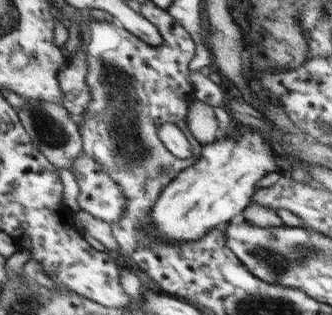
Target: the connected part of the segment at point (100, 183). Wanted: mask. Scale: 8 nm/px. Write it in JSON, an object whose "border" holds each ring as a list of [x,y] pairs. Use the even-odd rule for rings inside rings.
{"border":[[[82,151],[72,161],[71,169],[80,189],[78,207],[81,210],[109,224],[125,215],[127,196],[99,162]]]}

